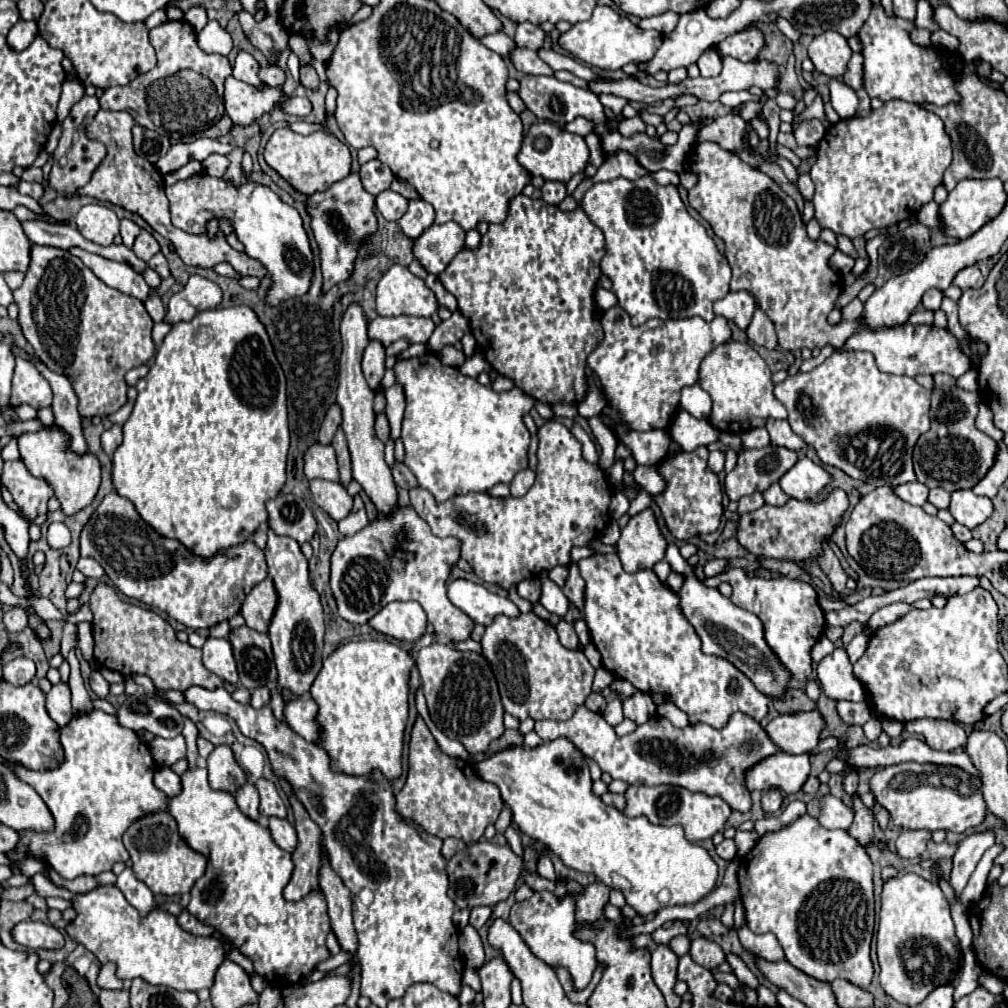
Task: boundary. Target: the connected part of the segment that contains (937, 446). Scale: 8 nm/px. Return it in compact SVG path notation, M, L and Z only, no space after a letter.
M936 374L934 376L934 390L932 390L932 408L930 408L930 432L926 432L924 436L918 438L916 448L914 448L914 472L918 482L926 484L928 488L944 488L948 492L954 490L964 490L964 488L974 488L988 472L988 468L992 468L994 460L996 460L996 452L998 452L998 444L996 440L992 440L990 436L982 434L976 428L976 416L978 416L978 392L966 392L960 390L956 386L956 378L948 376L948 374Z

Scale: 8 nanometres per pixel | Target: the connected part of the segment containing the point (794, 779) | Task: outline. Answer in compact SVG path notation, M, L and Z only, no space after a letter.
M774 754L756 764L746 772L748 790L770 790L778 788L786 794L802 790L810 774L810 754Z

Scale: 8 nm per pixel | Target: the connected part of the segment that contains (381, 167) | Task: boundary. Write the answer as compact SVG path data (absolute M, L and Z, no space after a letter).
M370 160L368 164L364 164L360 168L360 176L362 176L364 190L374 194L374 196L388 190L392 180L394 180L392 170L386 164L382 164L380 160Z

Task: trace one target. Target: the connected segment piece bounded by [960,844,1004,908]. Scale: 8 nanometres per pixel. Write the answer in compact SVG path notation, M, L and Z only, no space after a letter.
M994 844L992 848L988 848L988 850L984 852L984 856L982 856L982 860L978 862L976 870L972 872L972 876L970 876L964 892L960 894L960 900L962 900L962 904L964 904L966 908L974 906L974 904L982 898L984 888L986 888L986 880L988 880L988 872L990 872L992 866L994 866L994 858L996 858L1002 850L1004 850L1002 844Z

